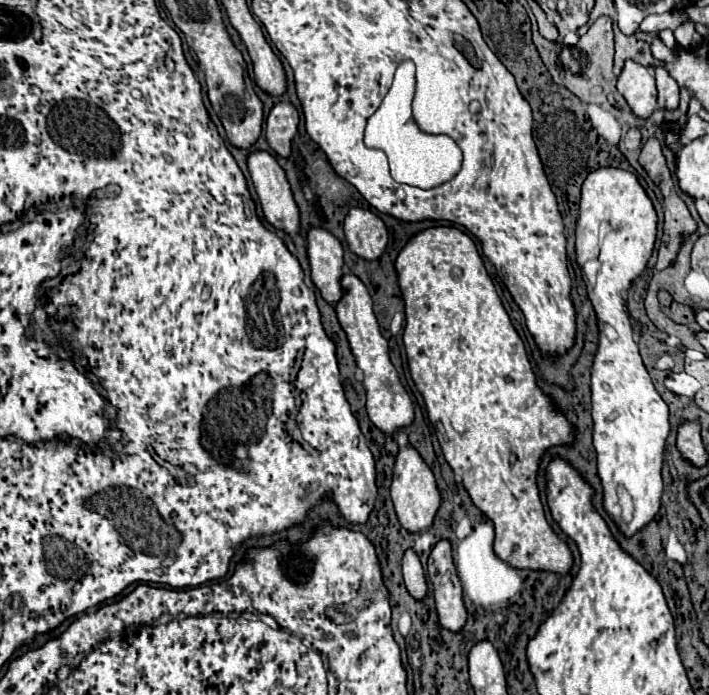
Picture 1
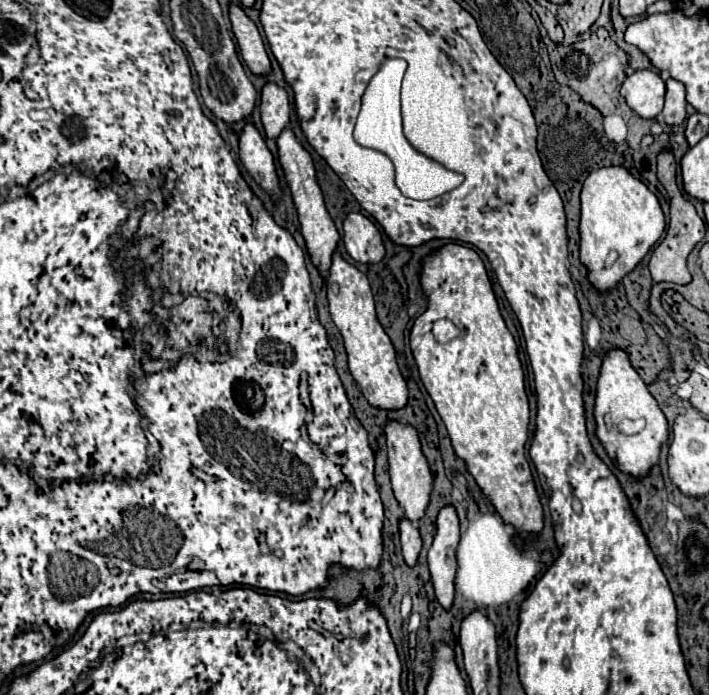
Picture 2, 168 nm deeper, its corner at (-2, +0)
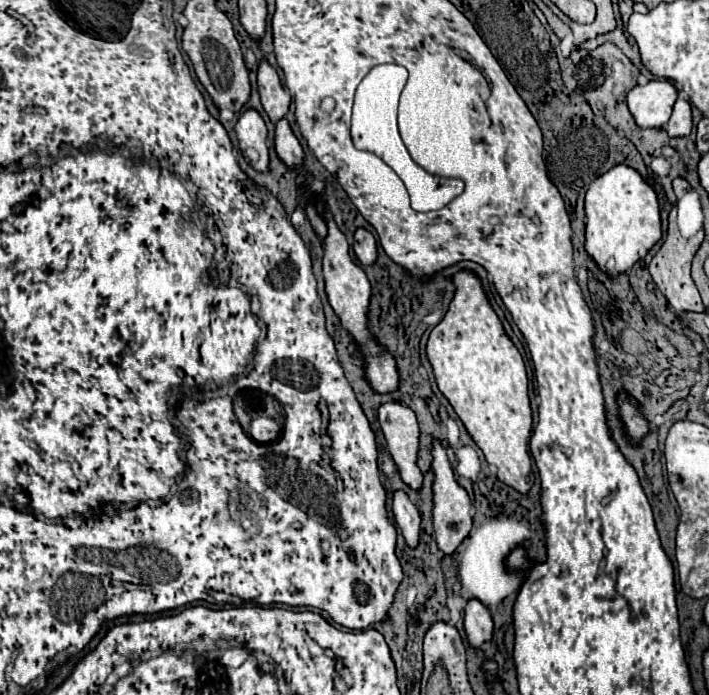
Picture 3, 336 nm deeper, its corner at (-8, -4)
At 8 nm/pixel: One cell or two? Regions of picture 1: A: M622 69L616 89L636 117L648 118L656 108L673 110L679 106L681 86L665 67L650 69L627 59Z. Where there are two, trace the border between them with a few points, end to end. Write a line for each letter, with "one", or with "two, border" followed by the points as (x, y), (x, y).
A: two, border (653, 69), (652, 73), (655, 80), (658, 107)

